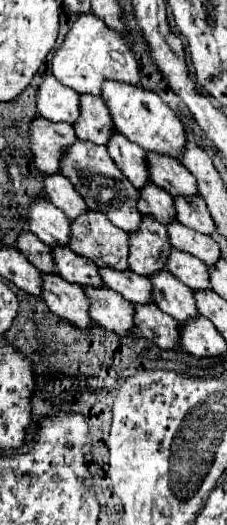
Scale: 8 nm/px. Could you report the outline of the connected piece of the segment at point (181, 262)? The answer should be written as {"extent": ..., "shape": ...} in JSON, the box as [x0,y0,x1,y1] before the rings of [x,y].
{"extent":[167,248,211,288],"shape":[[[171,248],[167,258],[167,270],[189,288],[211,288],[207,266],[199,258],[183,254],[183,250]]]}

